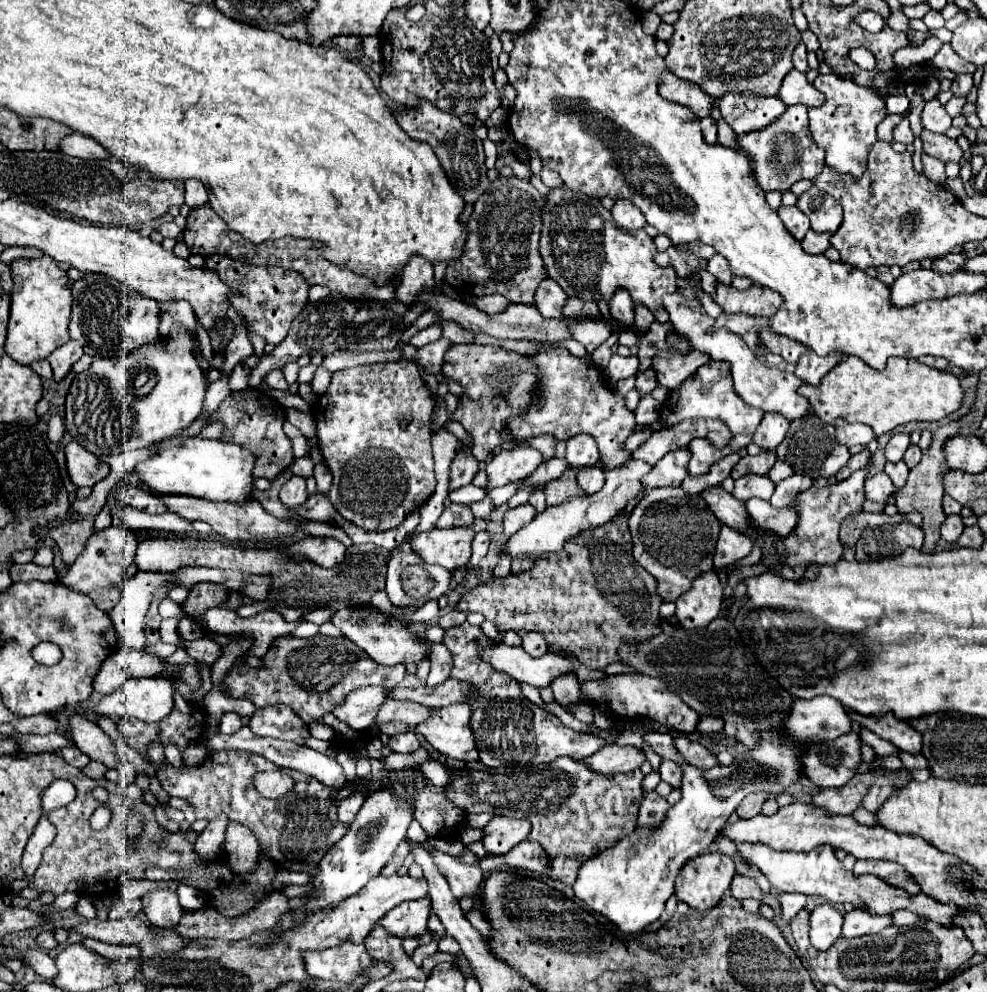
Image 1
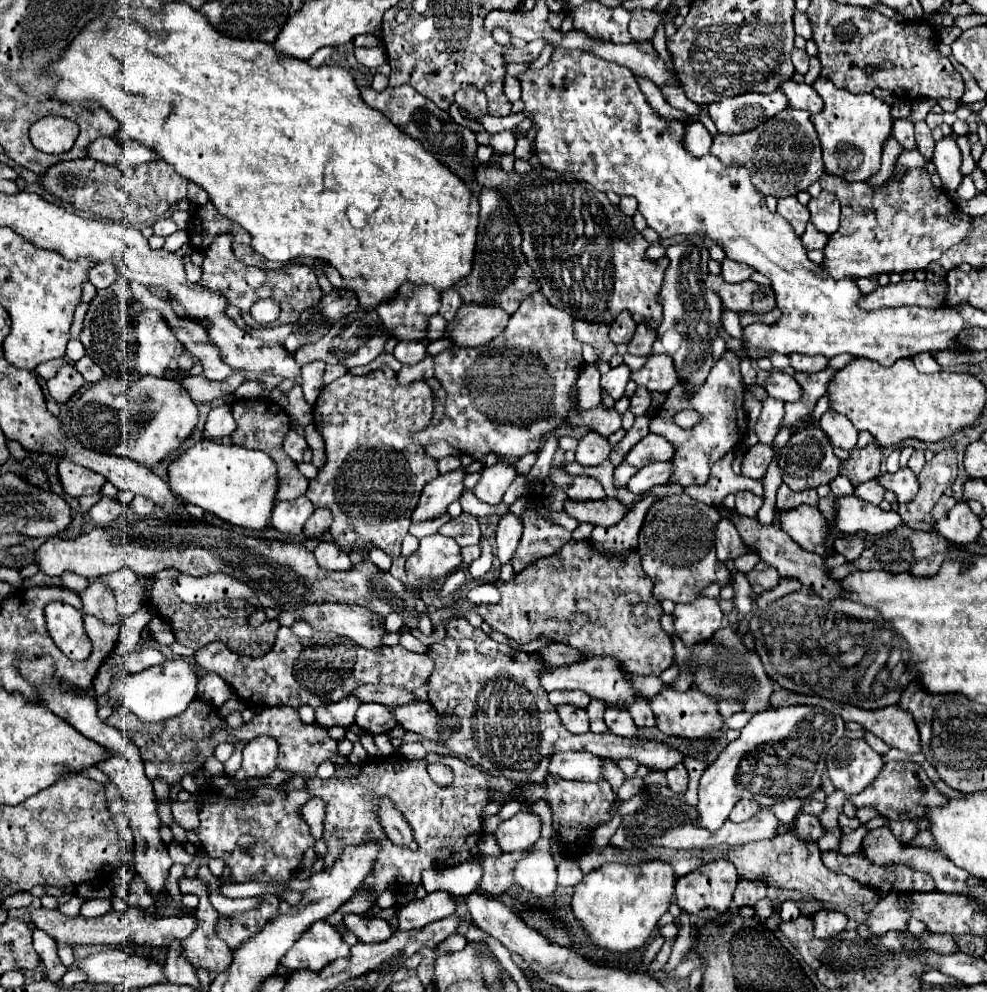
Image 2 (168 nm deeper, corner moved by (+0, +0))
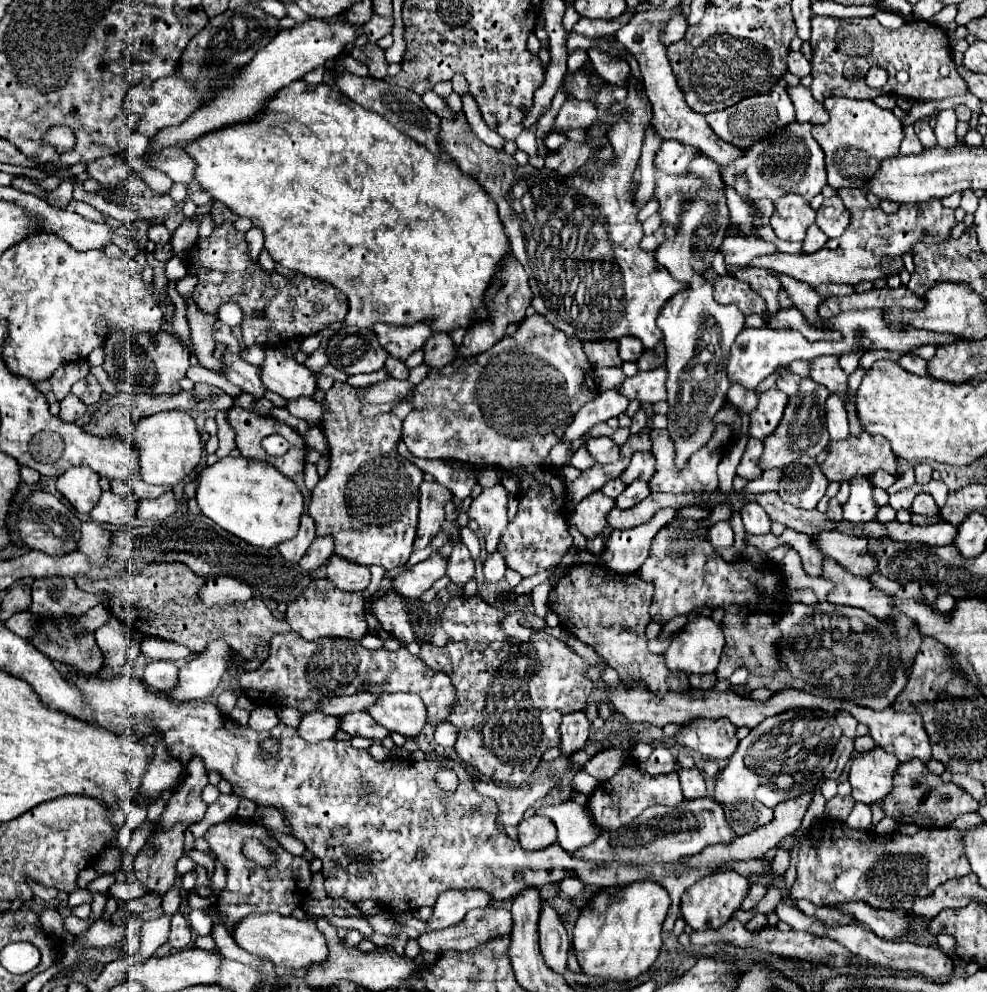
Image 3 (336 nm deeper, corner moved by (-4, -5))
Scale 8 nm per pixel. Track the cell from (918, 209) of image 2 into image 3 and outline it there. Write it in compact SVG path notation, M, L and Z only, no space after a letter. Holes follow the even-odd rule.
M840 188L840 198L846 208L852 212L852 222L848 230L840 238L830 238L822 250L814 254L770 254L758 256L752 260L750 266L754 268L768 268L778 274L792 276L798 282L806 282L810 286L820 284L858 284L864 280L878 280L890 274L898 274L902 266L902 254L912 252L912 244L918 242L944 242L948 240L950 230L956 226L954 210L944 208L938 200L926 204L902 204L898 212L884 214L880 208L862 208L862 202L852 202L852 188Z

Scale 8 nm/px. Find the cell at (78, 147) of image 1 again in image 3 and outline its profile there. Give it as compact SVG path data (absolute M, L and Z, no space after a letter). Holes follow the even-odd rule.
M166 148L158 154L154 154L154 160L148 160L148 164L166 172L174 182L180 182L186 188L194 182L196 164L190 158L190 154L184 152L182 148Z

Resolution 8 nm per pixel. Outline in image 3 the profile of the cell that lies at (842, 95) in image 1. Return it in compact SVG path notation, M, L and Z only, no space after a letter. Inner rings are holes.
M826 98L824 108L830 120L822 126L812 126L812 136L826 154L828 184L832 188L862 188L862 182L876 174L884 158L898 154L904 126L890 110L882 110L872 100Z

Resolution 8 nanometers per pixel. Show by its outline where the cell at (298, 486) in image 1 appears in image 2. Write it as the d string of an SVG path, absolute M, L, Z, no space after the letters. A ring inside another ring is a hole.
M300 495L292 501L278 501L272 511L272 525L284 533L300 533L306 519L312 515L314 505L306 495Z

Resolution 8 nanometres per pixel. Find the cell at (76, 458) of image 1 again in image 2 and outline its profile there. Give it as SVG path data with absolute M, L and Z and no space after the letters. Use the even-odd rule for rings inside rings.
M62 457L58 463L58 475L64 491L70 497L100 493L100 487L106 483L106 479L100 473L94 473L88 467L82 467L66 457Z

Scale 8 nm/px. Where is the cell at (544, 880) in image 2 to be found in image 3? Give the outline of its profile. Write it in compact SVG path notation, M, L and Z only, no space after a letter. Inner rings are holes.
M544 902L542 906L538 930L540 930L540 952L542 958L546 960L546 966L556 974L564 974L568 962L570 936L566 926L560 922L556 910L548 902Z

